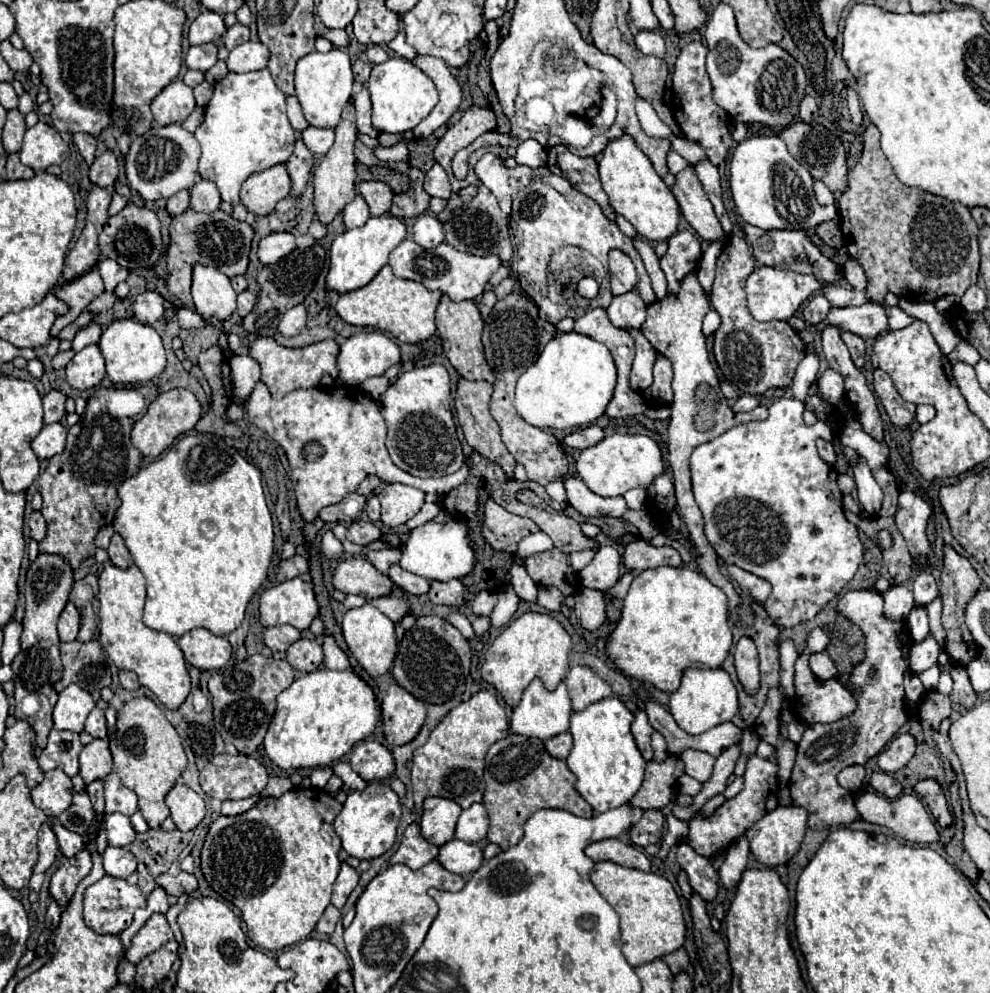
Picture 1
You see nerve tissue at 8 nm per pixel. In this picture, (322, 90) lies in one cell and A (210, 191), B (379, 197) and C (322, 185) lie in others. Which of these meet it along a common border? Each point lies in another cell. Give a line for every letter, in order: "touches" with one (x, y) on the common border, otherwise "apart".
A: apart
B: apart
C: touches (341, 113)

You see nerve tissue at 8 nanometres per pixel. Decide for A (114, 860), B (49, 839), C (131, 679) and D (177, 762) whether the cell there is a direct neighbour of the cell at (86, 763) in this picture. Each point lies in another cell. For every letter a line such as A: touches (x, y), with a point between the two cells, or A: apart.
A: apart
B: apart
C: apart
D: touches (110, 754)

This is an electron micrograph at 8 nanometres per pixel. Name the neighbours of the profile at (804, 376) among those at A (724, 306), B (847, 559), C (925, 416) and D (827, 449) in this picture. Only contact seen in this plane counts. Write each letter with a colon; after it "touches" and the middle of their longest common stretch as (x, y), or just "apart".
A: touches (795, 370)
B: touches (798, 400)
C: apart
D: apart

